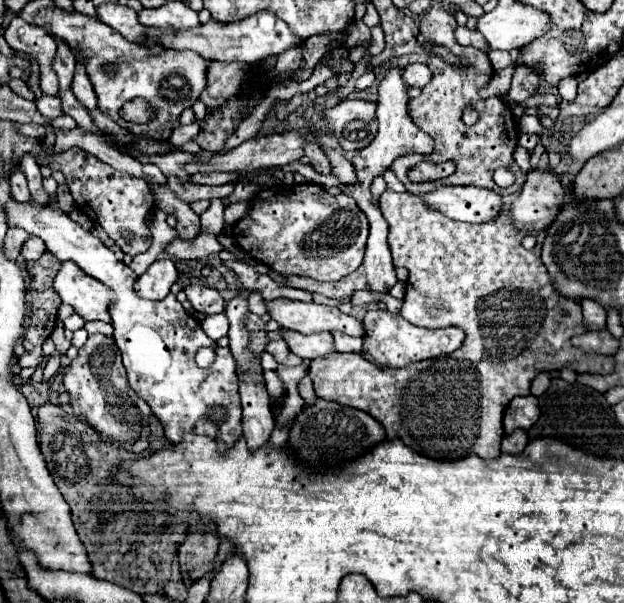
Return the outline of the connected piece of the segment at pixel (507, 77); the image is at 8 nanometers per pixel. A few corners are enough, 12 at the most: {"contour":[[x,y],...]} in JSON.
{"contour":[[512,49],[512,65],[496,72],[480,89],[482,98],[508,93],[517,66],[519,49]]}

